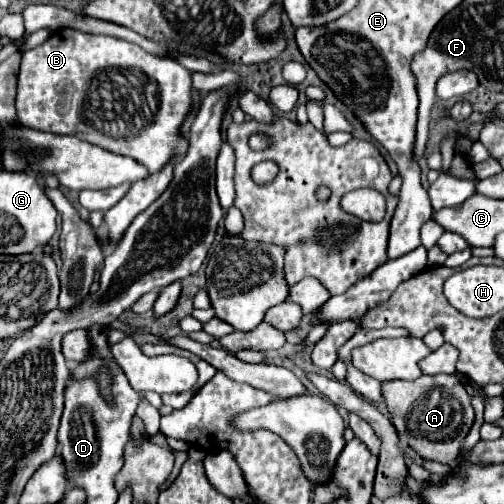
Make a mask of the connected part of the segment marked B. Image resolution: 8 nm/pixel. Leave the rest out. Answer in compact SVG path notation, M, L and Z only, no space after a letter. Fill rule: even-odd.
M63 28L59 32L53 32L43 44L23 52L21 68L19 68L19 76L17 76L17 118L27 128L37 128L41 132L53 132L53 134L73 134L73 136L77 136L81 140L87 140L87 142L91 142L95 146L101 146L101 148L109 150L109 152L115 152L115 154L121 154L121 156L129 156L129 158L141 162L143 166L147 166L147 170L153 174L153 172L159 172L173 158L179 158L179 156L183 156L187 152L189 140L181 134L181 124L187 120L187 116L189 116L189 112L193 108L191 94L193 94L191 72L185 66L181 66L177 60L153 56L153 54L145 52L143 48L139 48L139 46L127 42L127 40L115 38L115 36L105 36L105 34L97 36L97 34L73 30L73 28ZM145 82L149 82L149 84L153 82L153 88L143 88Z

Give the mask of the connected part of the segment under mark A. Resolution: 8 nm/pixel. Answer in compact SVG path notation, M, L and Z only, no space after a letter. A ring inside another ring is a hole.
M435 374L419 376L413 382L385 382L381 390L391 422L397 428L401 442L411 446L425 460L453 464L461 450L461 440L469 434L469 428L475 422L471 396L463 388L463 384L451 374Z

